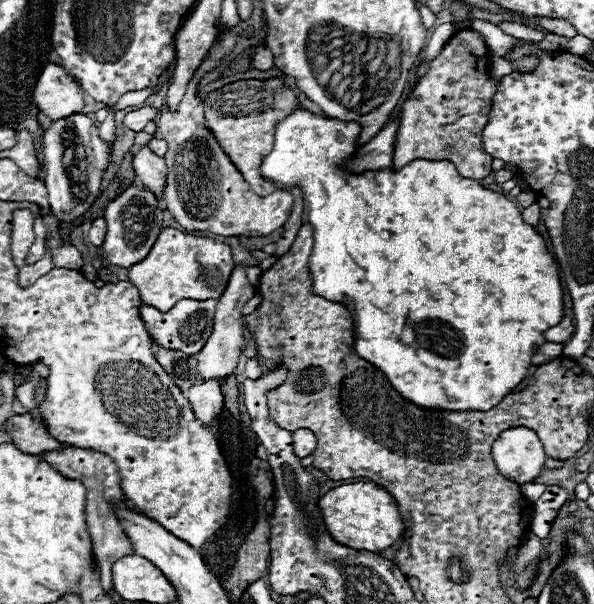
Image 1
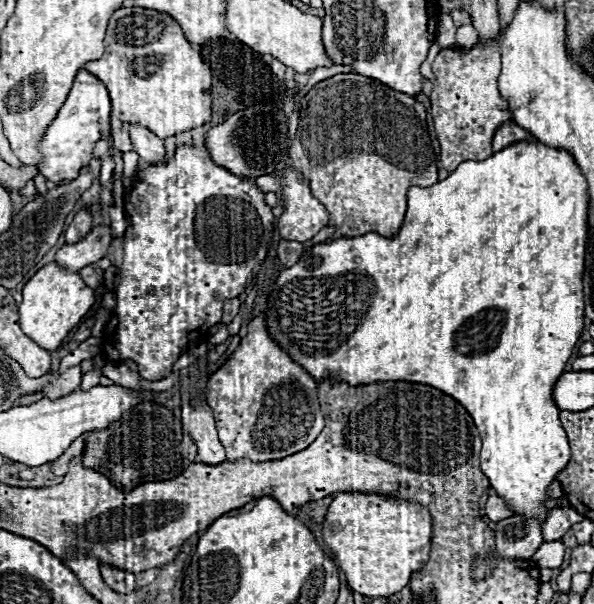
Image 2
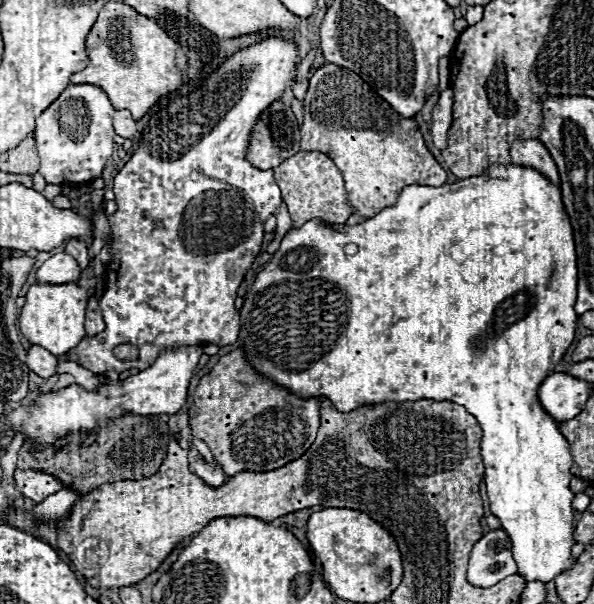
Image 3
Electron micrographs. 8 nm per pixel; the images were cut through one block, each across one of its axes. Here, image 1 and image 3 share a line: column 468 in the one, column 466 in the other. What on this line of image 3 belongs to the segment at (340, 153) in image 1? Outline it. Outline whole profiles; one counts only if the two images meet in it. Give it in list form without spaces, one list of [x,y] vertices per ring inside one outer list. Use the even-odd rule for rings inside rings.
[[[496,166],[490,170],[490,174],[486,176],[474,176],[474,178],[466,178],[466,180],[460,180],[460,182],[454,182],[454,184],[444,184],[444,186],[406,186],[400,196],[398,196],[398,202],[394,206],[388,206],[384,208],[380,214],[372,216],[372,218],[366,218],[362,220],[360,224],[354,224],[354,226],[346,226],[346,224],[328,224],[328,222],[322,222],[322,220],[308,220],[306,224],[302,224],[300,228],[292,228],[280,248],[272,254],[274,258],[262,268],[262,272],[258,272],[254,284],[252,284],[252,290],[248,292],[248,298],[244,300],[244,306],[240,310],[240,346],[244,350],[244,354],[248,356],[248,362],[250,366],[264,378],[272,380],[274,384],[282,386],[284,390],[296,394],[298,398],[328,398],[334,408],[338,412],[352,412],[360,406],[370,406],[370,404],[382,404],[382,402],[404,402],[404,400],[410,400],[410,402],[416,402],[416,400],[450,400],[454,404],[460,404],[464,406],[472,416],[476,416],[476,420],[480,422],[482,430],[484,430],[484,436],[482,436],[482,458],[484,458],[484,466],[486,466],[486,488],[488,488],[488,500],[490,500],[490,510],[492,514],[502,522],[502,530],[508,534],[510,542],[512,542],[512,554],[514,554],[514,560],[518,562],[518,574],[526,580],[526,582],[550,582],[554,580],[558,574],[562,572],[568,572],[572,570],[574,566],[574,558],[572,558],[572,546],[574,546],[574,538],[572,538],[572,532],[574,532],[574,514],[572,514],[572,492],[570,492],[570,466],[572,466],[572,454],[570,454],[570,444],[566,442],[566,438],[558,432],[558,422],[552,420],[540,406],[538,402],[538,386],[542,384],[542,380],[546,376],[550,376],[552,368],[562,360],[564,352],[568,350],[568,346],[572,344],[574,340],[574,334],[576,334],[576,326],[578,326],[578,316],[574,312],[574,304],[576,304],[576,284],[578,284],[578,278],[576,278],[576,250],[574,250],[574,238],[572,238],[572,226],[570,226],[570,220],[566,216],[566,210],[564,210],[564,204],[562,204],[562,196],[560,196],[560,190],[556,186],[550,184],[548,178],[540,176],[540,172],[532,170],[532,168],[522,168],[522,166]]]

